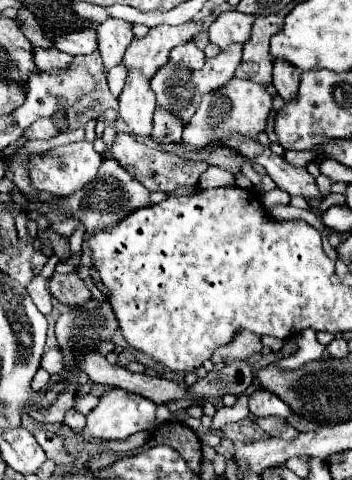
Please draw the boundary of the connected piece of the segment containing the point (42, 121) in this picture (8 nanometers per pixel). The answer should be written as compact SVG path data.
M39 118L37 122L33 122L33 126L29 126L25 130L25 138L27 140L37 140L37 138L51 138L59 134L59 130L55 128L55 124L51 122L51 118Z

